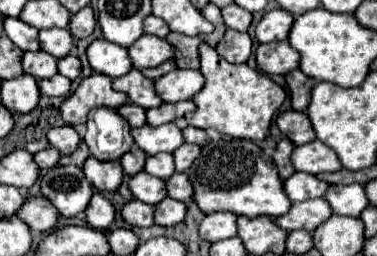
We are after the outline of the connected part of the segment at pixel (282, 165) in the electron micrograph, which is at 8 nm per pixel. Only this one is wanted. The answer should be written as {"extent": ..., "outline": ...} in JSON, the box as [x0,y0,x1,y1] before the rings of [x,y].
{"extent":[272,138,294,180],"outline":[[[282,138],[278,142],[278,146],[276,146],[274,156],[272,156],[272,160],[274,160],[274,164],[276,164],[278,174],[280,174],[282,180],[286,180],[288,176],[294,174],[294,168],[290,166],[290,154],[292,154],[292,150],[294,150],[294,144],[288,138]]]}

